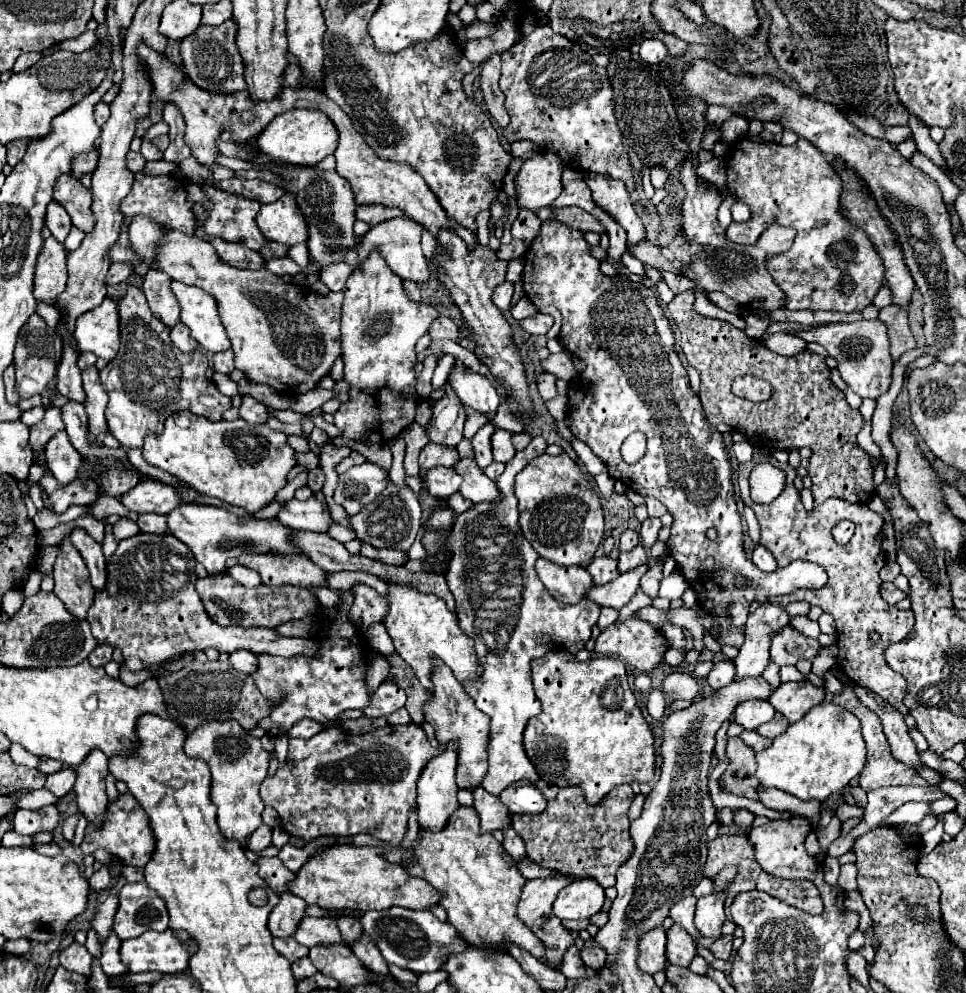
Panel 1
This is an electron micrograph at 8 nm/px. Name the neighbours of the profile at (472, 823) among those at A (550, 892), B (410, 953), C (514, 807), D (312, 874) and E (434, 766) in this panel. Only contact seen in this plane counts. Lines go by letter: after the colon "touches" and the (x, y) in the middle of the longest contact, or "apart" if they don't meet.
A: touches (528, 927)
B: touches (458, 931)
C: apart
D: touches (425, 880)
E: touches (444, 824)

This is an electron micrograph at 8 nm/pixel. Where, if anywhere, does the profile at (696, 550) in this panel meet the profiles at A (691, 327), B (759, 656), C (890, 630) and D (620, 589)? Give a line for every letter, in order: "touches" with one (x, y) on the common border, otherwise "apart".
A: touches (704, 412)
B: touches (744, 630)
C: touches (802, 588)
D: apart

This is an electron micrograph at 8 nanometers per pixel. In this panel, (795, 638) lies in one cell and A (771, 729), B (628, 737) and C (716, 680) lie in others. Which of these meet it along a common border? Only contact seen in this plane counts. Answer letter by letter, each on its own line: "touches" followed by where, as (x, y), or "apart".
A: apart
B: apart
C: apart

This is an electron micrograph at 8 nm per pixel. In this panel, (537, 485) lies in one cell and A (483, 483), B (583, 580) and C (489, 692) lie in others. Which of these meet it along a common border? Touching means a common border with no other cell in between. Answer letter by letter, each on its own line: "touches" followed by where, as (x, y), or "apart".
A: apart
B: touches (559, 563)
C: touches (517, 504)

